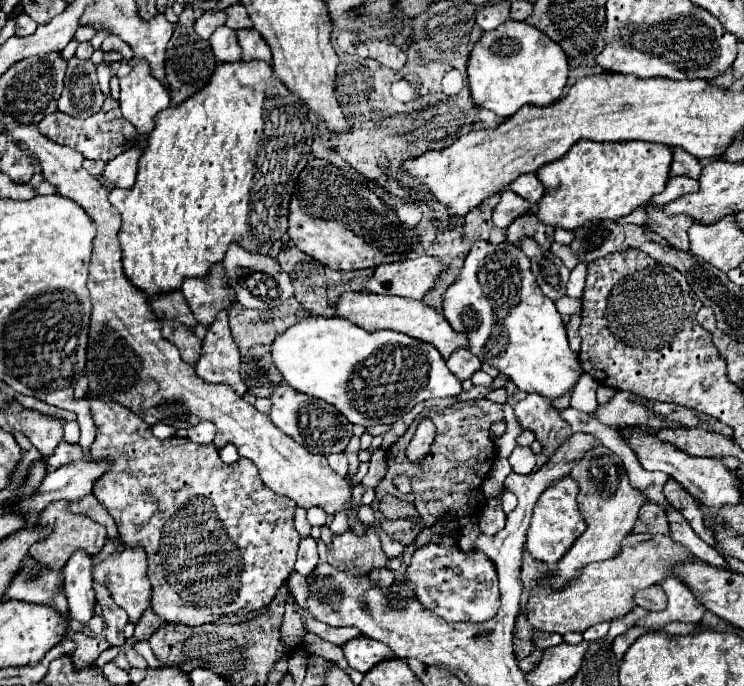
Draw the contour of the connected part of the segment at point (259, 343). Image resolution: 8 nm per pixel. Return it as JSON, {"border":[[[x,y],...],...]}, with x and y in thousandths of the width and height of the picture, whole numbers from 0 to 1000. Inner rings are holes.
{"border":[[[392,433],[387,436],[382,445],[363,450],[360,456],[352,459],[336,459],[336,453],[331,453],[328,448],[323,448],[323,442],[312,442],[312,448],[306,448],[306,465],[309,465],[309,480],[315,488],[315,497],[323,509],[325,517],[325,552],[333,564],[333,570],[344,579],[360,579],[368,567],[368,561],[374,561],[379,555],[374,538],[366,529],[363,520],[363,500],[368,497],[368,491],[379,483],[384,483],[390,474],[401,471],[406,462],[411,462],[414,453]]]}

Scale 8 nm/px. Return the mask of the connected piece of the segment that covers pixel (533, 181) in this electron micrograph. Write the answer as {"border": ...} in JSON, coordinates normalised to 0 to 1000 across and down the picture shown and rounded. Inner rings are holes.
{"border":[[[707,252],[707,255],[699,255],[694,264],[688,264],[685,276],[691,281],[696,281],[699,287],[710,290],[715,299],[720,299],[728,284],[731,284],[731,270],[726,267],[726,261],[720,258],[720,252]]]}

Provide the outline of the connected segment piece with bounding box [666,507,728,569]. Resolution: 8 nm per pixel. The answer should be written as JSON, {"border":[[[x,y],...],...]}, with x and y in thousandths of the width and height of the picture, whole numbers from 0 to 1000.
{"border":[[[898,739],[895,742],[898,748],[898,759],[901,759],[901,783],[919,794],[935,815],[952,821],[952,824],[960,824],[960,827],[978,827],[978,821],[973,821],[973,809],[968,803],[962,803],[960,797],[952,797],[933,774],[930,768],[925,768],[925,759],[906,742],[906,739]]]}

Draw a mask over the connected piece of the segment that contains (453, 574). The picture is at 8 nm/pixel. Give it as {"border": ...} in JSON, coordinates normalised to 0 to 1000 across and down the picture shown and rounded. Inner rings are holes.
{"border":[[[573,792],[554,806],[554,818],[546,827],[546,847],[559,856],[559,873],[599,905],[648,908],[661,902],[672,885],[667,827],[645,800],[621,803],[616,794],[599,797],[594,792]]]}

